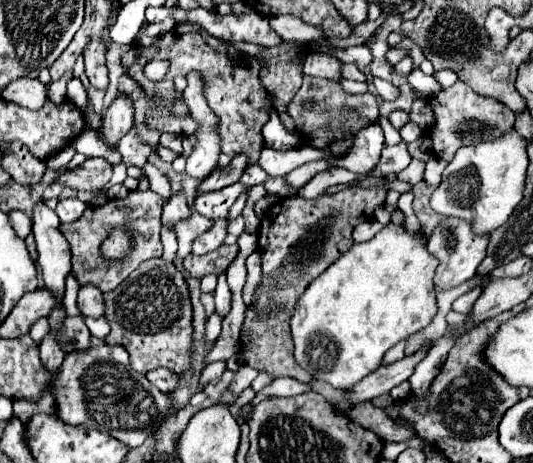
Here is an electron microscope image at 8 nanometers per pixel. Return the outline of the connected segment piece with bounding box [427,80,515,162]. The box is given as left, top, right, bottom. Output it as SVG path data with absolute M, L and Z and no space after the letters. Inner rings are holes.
M465 82L443 90L441 94L427 100L433 110L435 124L427 132L431 138L431 152L443 160L453 160L455 152L463 146L477 144L481 140L495 140L501 132L509 132L515 126L515 114L501 102L475 94Z

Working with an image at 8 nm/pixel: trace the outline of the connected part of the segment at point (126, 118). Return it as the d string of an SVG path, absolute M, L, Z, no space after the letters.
M117 96L101 118L99 136L109 148L117 148L117 142L133 128L133 104L127 98Z

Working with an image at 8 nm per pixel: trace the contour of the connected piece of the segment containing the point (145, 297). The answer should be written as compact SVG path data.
M151 258L111 292L105 292L105 318L111 326L105 344L123 346L131 354L137 372L151 372L165 366L177 374L191 370L193 306L183 270L175 262Z

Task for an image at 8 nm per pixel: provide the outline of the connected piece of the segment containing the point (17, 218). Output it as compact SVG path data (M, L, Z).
M13 210L13 212L9 212L9 218L11 218L11 224L19 238L27 238L31 234L31 218L27 214Z

